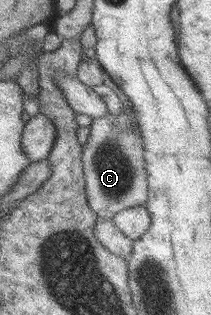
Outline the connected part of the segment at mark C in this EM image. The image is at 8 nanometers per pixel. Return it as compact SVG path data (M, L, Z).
M120 109L114 117L109 112L102 117L92 118L88 125L88 141L81 146L81 163L85 196L89 208L98 219L110 220L118 212L138 205L146 205L148 183L144 170L142 137L138 130L136 111Z

